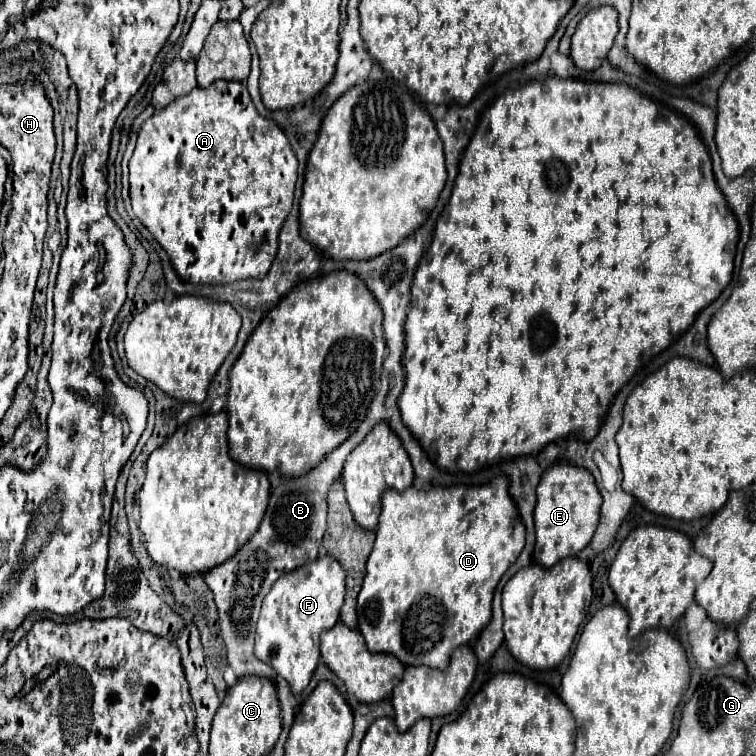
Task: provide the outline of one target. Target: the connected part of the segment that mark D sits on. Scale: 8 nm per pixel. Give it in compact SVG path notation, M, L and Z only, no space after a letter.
M499 476L499 478L495 478L487 484L471 486L471 488L467 488L467 486L429 486L429 488L409 486L403 492L399 492L395 488L385 490L385 494L381 496L381 516L379 516L379 524L377 524L377 538L375 538L371 556L367 560L365 580L363 580L363 588L359 592L359 600L357 600L357 616L359 616L359 626L357 628L363 634L371 652L393 654L405 666L413 664L413 666L429 666L429 668L443 670L449 664L449 658L451 658L453 650L467 644L475 636L479 636L479 632L491 622L491 600L493 600L495 586L505 576L509 566L519 558L519 554L525 546L525 526L519 518L515 502L509 494L509 486L511 486L509 478Z

